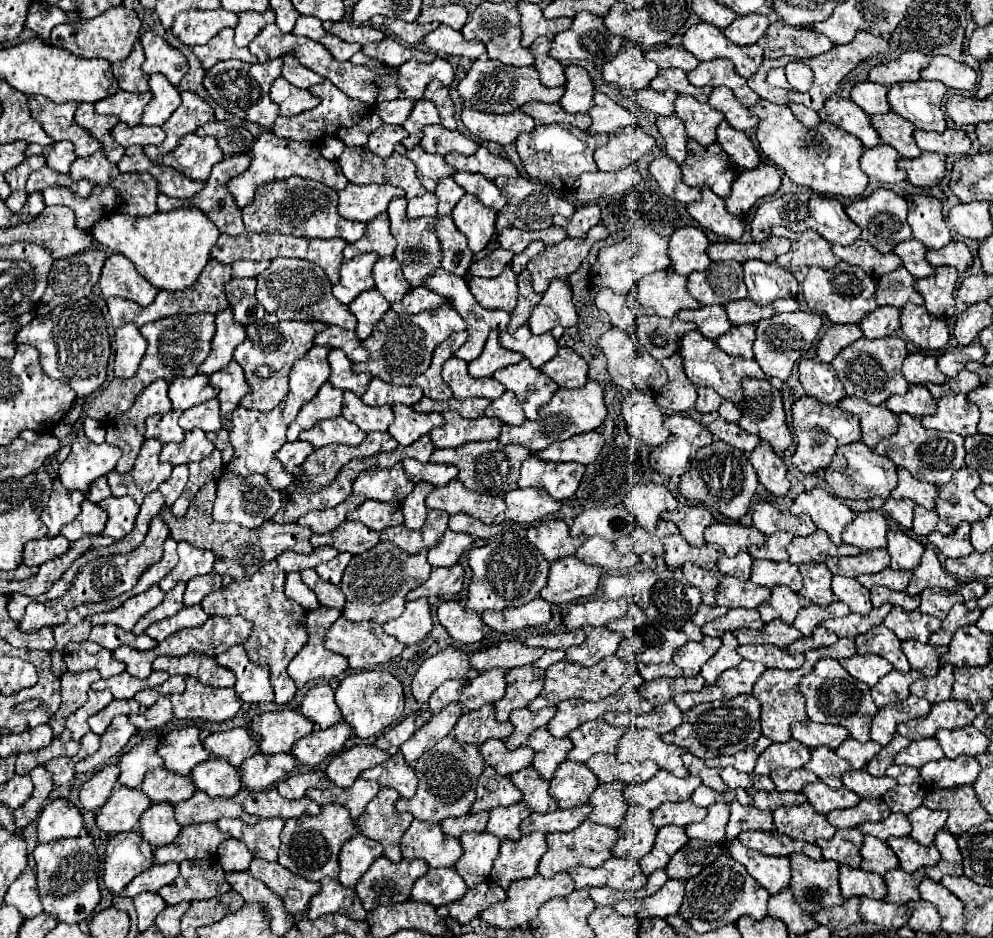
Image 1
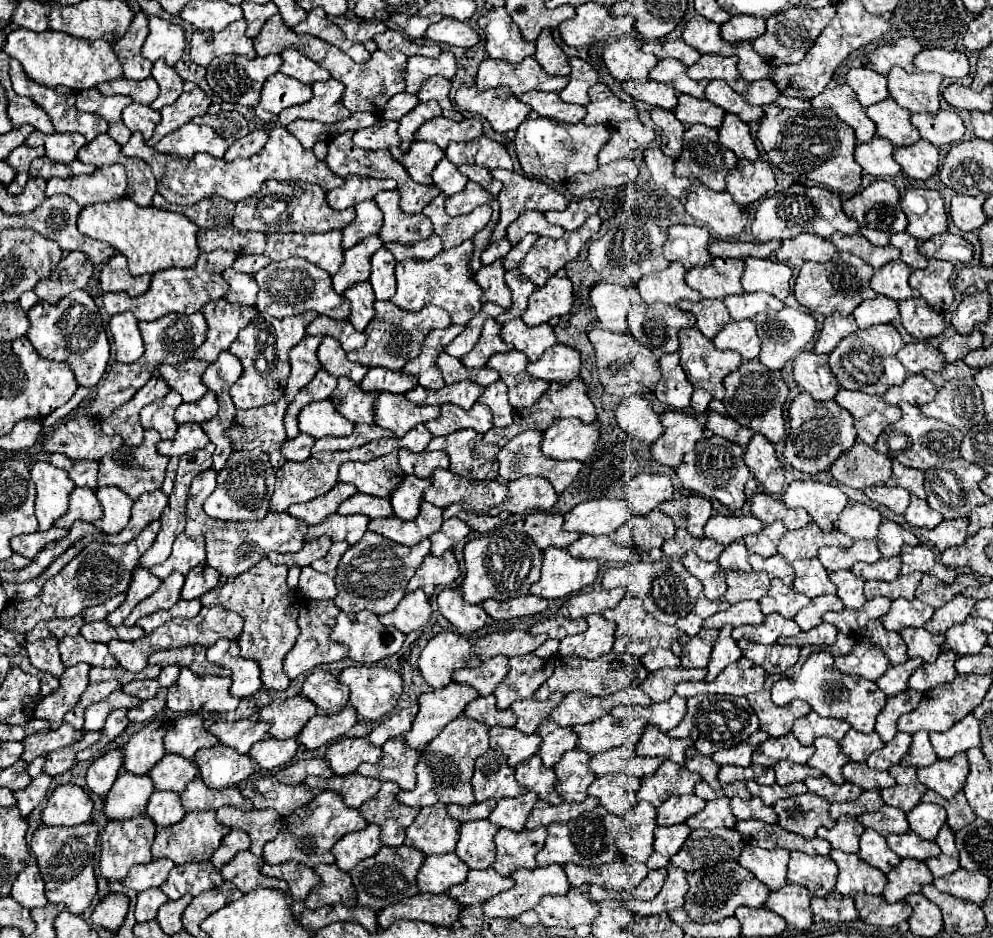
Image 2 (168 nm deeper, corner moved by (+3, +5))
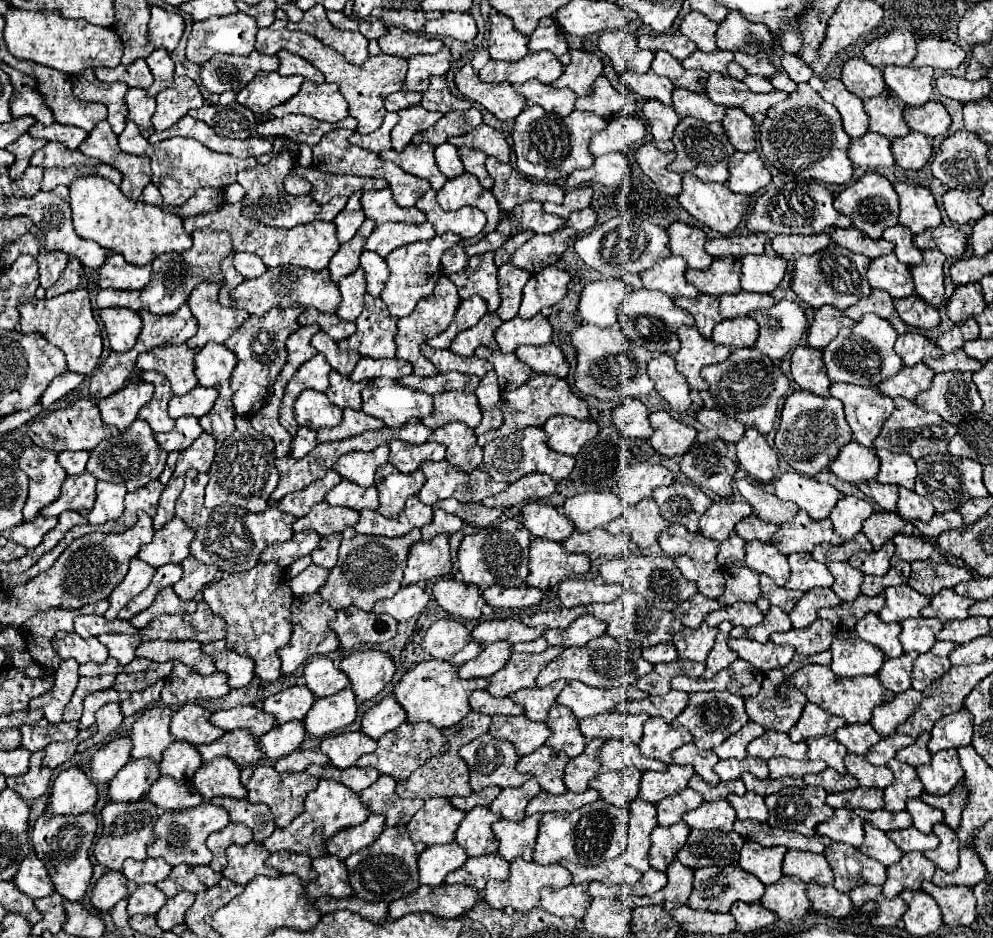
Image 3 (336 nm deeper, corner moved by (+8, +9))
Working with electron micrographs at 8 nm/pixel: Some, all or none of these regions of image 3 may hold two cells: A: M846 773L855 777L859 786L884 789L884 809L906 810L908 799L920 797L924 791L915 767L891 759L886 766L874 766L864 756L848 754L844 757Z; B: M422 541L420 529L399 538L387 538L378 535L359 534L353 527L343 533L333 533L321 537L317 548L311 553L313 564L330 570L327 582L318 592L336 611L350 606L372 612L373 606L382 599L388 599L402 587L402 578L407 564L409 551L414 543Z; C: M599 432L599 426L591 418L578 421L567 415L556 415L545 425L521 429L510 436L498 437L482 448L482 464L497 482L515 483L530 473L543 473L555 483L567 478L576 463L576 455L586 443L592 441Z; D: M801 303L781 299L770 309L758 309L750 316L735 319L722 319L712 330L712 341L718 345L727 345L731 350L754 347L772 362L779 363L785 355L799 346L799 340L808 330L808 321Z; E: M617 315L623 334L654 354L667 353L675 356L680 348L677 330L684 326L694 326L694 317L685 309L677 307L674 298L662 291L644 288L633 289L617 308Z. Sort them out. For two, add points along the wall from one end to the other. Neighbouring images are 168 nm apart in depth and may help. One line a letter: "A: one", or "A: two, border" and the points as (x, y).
A: two, border (887, 766), (892, 773), (892, 780), (884, 790)
B: two, border (341, 534), (336, 563), (329, 569)
C: two, border (543, 428), (543, 432), (546, 435), (545, 443), (554, 452), (575, 456)
D: two, border (750, 315), (758, 325), (754, 346)
E: one

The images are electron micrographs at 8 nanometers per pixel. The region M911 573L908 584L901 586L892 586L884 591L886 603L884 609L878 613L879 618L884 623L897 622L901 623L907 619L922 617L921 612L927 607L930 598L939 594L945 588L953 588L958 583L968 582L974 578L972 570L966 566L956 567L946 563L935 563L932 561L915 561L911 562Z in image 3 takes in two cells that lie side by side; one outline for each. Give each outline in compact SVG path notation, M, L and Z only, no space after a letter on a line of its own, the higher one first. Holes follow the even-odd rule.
M915 561L910 565L909 587L927 598L933 598L945 588L953 588L958 583L974 578L972 570L966 566L956 567L948 562Z
M909 584L889 587L884 591L884 596L884 609L878 613L884 623L901 623L907 619L922 617L922 609L930 602L930 598L917 593Z

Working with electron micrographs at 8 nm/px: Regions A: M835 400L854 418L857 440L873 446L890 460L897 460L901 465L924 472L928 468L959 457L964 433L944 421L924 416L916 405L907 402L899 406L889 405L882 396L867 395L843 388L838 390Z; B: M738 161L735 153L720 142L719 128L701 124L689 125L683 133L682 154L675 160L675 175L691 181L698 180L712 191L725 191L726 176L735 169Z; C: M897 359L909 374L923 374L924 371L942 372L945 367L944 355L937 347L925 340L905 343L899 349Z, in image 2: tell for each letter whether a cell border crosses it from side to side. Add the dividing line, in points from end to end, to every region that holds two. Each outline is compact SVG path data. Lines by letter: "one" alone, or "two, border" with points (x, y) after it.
A: two, border (899, 406), (901, 414), (878, 435), (873, 446)
B: one
C: one

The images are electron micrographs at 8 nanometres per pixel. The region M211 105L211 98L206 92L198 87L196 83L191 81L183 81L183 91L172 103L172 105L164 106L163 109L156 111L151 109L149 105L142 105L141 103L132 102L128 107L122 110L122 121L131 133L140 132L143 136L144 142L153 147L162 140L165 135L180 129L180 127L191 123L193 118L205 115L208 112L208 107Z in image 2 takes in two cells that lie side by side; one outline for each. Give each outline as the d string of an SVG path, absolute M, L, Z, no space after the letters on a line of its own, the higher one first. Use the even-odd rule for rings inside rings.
M183 81L183 91L172 103L160 109L161 120L155 127L155 131L149 141L145 141L149 147L153 147L162 140L165 135L180 129L191 123L193 118L205 115L211 105L211 98L206 92L191 81Z
M132 102L122 110L122 121L131 133L140 132L144 142L149 141L155 131L156 125L160 123L160 111L151 109L149 105Z

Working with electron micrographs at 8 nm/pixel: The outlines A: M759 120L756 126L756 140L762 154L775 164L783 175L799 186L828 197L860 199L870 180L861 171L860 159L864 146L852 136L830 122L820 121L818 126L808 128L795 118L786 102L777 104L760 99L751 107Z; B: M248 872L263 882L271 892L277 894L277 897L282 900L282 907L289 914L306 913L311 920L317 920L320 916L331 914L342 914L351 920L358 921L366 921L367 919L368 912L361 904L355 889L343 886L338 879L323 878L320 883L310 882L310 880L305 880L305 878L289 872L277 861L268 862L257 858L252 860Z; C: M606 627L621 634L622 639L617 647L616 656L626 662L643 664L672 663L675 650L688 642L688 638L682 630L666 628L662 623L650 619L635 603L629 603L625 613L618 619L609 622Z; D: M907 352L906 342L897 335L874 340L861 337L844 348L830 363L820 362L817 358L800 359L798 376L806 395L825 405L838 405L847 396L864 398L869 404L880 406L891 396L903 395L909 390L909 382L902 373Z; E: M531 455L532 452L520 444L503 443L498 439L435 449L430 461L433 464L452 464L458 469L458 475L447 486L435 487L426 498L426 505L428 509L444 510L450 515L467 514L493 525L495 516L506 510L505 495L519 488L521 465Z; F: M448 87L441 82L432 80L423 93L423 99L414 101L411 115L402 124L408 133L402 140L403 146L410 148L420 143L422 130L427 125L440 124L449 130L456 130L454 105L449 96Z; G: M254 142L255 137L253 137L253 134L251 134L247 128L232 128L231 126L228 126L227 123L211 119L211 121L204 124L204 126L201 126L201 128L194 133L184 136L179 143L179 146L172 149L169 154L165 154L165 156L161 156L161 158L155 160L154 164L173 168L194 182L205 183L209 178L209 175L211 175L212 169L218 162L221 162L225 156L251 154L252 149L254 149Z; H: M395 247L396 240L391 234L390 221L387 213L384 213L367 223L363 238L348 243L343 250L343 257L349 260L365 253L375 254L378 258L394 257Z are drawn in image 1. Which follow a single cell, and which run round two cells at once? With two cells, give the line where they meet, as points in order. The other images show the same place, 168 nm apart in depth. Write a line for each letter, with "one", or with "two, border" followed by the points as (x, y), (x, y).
A: one
B: two, border (320, 883), (319, 891), (308, 901), (306, 912)
C: one
D: two, border (830, 362), (838, 379), (846, 395)
E: two, border (457, 479), (470, 491), (503, 497)
F: two, border (423, 99), (428, 99), (434, 105), (438, 111), (440, 123)
G: two, border (194, 133), (202, 136), (211, 135), (216, 140), (218, 148), (224, 156)
H: one

